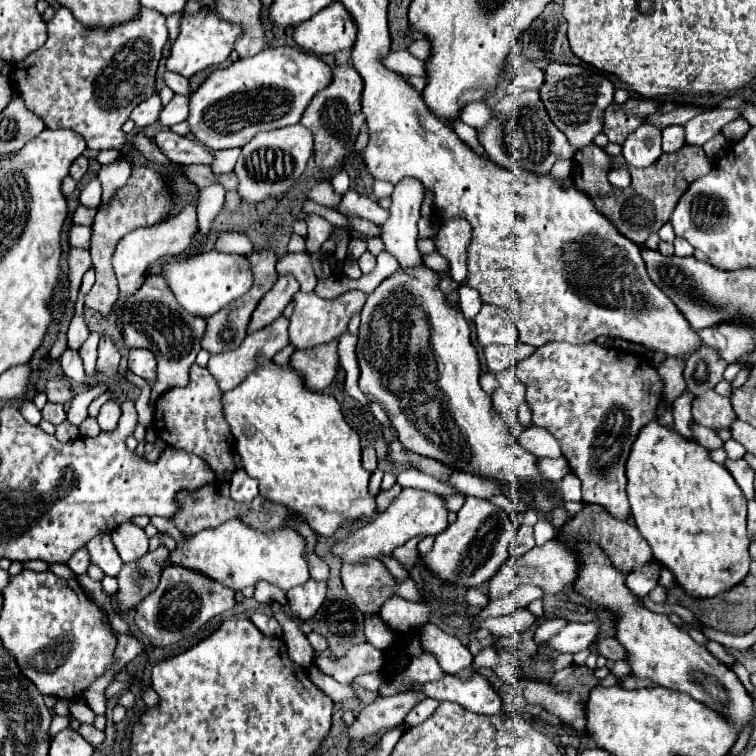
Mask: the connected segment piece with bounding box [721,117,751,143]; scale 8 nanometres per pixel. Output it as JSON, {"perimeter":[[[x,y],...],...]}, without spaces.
{"perimeter":[[[735,119],[733,123],[727,123],[721,131],[723,131],[723,135],[727,137],[727,141],[731,141],[731,143],[737,143],[739,139],[743,139],[745,137],[745,133],[749,131],[749,121],[747,119]]]}

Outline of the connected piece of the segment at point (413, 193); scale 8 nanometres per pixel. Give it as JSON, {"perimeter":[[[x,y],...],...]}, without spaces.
{"perimeter":[[[415,177],[401,179],[395,185],[395,191],[391,195],[391,199],[393,199],[393,205],[389,207],[391,217],[381,227],[381,239],[385,243],[385,249],[399,259],[401,267],[419,265],[423,261],[421,253],[417,249],[417,219],[419,219],[419,209],[421,209],[421,203],[423,203],[423,195],[425,195],[425,187],[419,179],[415,179]]]}

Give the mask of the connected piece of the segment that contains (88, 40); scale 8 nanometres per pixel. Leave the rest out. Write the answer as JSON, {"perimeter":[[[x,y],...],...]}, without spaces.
{"perimeter":[[[57,7],[53,19],[47,21],[49,39],[43,47],[27,55],[23,61],[13,63],[11,79],[13,85],[23,99],[25,107],[39,115],[49,129],[73,129],[85,137],[89,149],[119,149],[125,151],[123,145],[127,143],[121,125],[129,119],[129,113],[137,103],[149,99],[155,93],[155,73],[161,59],[163,45],[169,41],[169,33],[165,27],[165,17],[147,7],[139,7],[139,13],[123,23],[105,25],[83,25],[79,23],[73,13],[65,7]]]}

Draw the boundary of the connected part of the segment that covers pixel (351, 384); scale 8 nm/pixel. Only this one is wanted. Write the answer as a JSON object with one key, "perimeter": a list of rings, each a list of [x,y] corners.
{"perimeter":[[[341,335],[339,337],[339,361],[341,367],[347,373],[347,381],[345,381],[345,391],[361,401],[361,403],[369,403],[369,399],[363,395],[363,391],[359,389],[359,365],[355,359],[355,343],[357,343],[357,335]]]}

